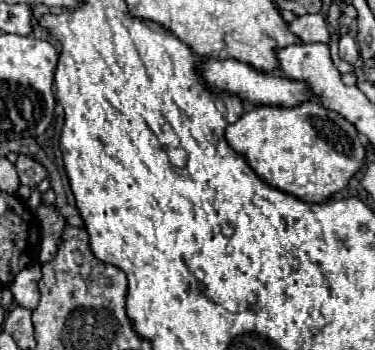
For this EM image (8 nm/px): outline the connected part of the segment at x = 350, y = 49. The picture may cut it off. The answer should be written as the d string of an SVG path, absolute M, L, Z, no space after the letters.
M342 35L342 37L340 37L340 43L338 43L338 53L340 53L340 59L342 59L342 61L346 61L346 63L356 63L356 59L358 59L356 41L354 41L350 35Z

